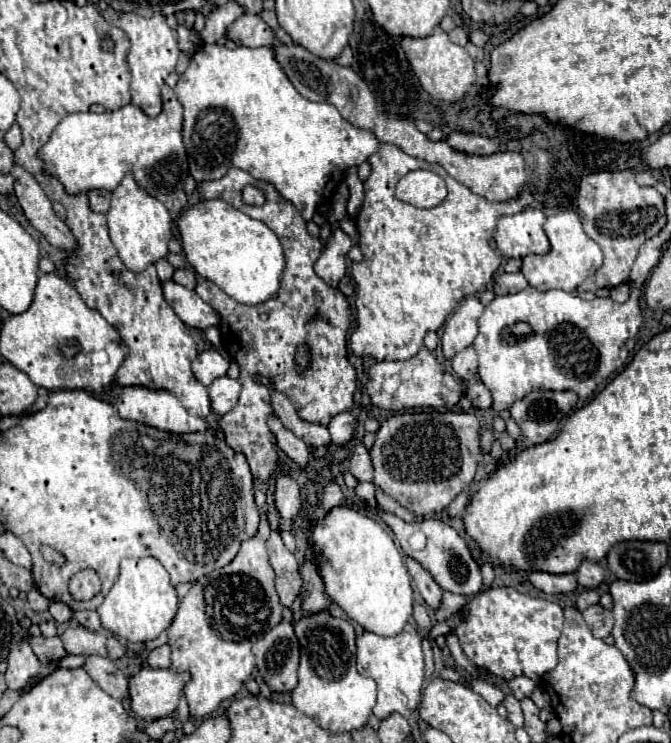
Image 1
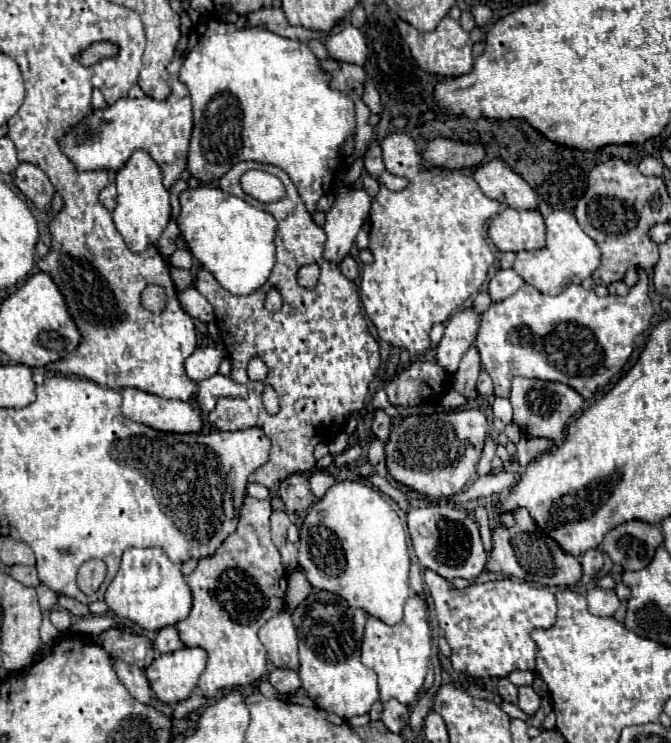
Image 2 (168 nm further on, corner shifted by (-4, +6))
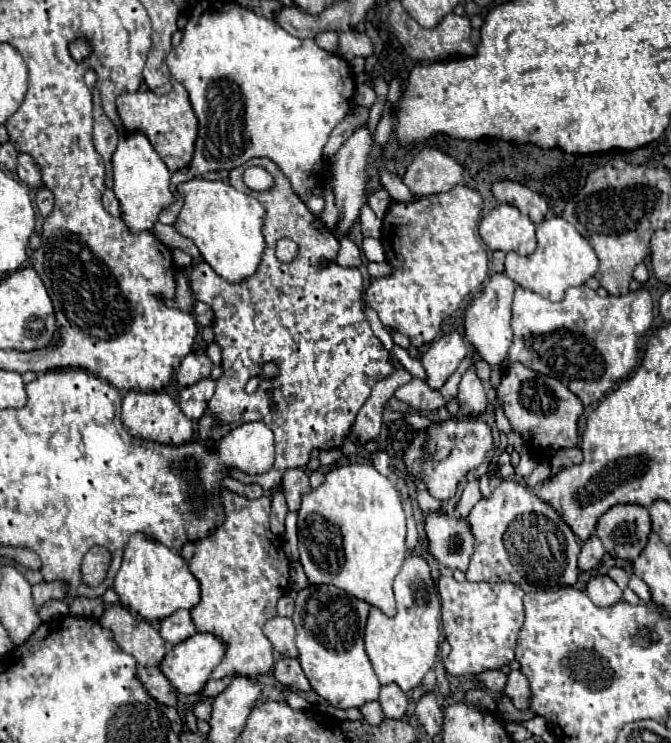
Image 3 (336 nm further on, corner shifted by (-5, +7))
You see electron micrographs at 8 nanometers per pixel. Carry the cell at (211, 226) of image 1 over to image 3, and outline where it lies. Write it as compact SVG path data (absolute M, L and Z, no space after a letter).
M192 178L188 182L178 184L176 190L184 198L184 206L174 222L174 228L198 246L202 258L224 280L238 282L246 276L252 276L266 248L262 236L262 204L254 196L236 190L224 180Z

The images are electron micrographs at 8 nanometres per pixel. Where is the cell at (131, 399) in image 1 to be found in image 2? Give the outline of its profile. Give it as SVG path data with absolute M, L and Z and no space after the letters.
M123 389L121 411L131 421L173 433L197 433L203 427L201 411L193 403L163 399L141 389Z

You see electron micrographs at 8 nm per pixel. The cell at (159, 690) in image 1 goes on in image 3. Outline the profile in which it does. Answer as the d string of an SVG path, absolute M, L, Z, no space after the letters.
M196 632L194 636L186 638L182 644L172 646L172 650L166 654L166 660L162 660L160 668L176 692L198 694L202 692L204 684L210 680L212 670L220 664L224 654L226 654L226 644L220 638L216 638L210 632Z

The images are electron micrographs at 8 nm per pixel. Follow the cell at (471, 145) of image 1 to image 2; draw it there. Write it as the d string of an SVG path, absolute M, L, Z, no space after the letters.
M433 139L423 157L425 165L441 165L443 169L471 169L483 161L485 147L481 143Z

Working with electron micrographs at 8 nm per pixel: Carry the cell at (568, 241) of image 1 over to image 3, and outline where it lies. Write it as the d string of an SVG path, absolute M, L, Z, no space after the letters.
M550 216L544 222L534 224L534 234L536 234L534 254L518 256L514 252L508 252L504 262L504 274L524 290L536 292L552 302L558 302L564 298L564 292L570 286L582 286L588 278L596 274L598 256L594 248L562 216Z

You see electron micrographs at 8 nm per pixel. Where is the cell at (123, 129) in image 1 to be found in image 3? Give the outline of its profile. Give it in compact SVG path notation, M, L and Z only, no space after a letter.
M178 82L172 88L174 88L172 92L162 94L162 96L156 96L152 90L122 94L122 96L118 96L116 106L118 106L118 114L122 118L124 130L128 130L128 132L142 130L148 136L154 150L158 152L158 156L166 162L166 166L172 172L178 172L180 168L188 166L192 160L194 142L196 142L196 134L198 134L198 118L190 106L186 88Z

